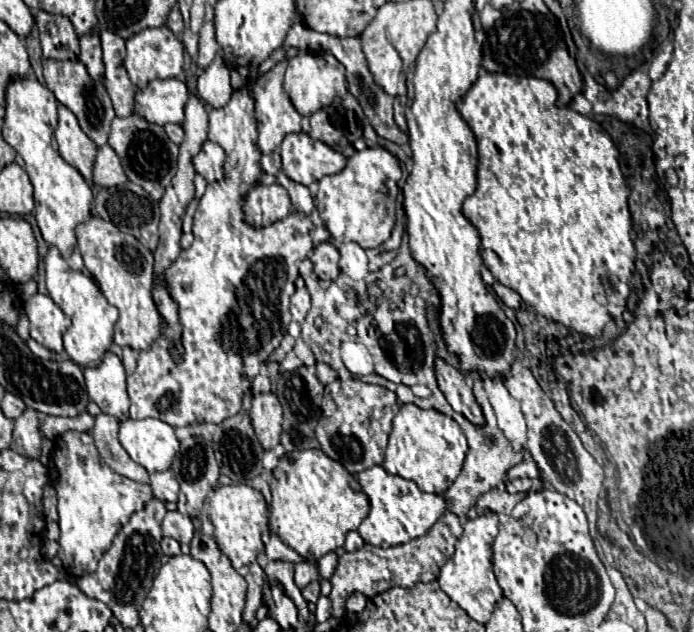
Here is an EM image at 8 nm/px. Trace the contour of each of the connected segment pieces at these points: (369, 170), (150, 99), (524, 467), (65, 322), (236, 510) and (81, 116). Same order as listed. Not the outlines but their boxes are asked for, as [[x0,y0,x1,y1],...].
[[315,146,401,248],[135,78,187,126],[507,462,539,480],[23,294,71,354],[209,484,268,570],[43,58,115,146]]

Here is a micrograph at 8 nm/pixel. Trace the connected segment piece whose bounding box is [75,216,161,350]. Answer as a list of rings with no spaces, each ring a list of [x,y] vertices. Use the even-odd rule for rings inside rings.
[[[91,216],[87,222],[79,224],[75,234],[77,248],[85,260],[87,270],[99,284],[107,302],[119,310],[113,338],[115,344],[131,346],[133,350],[149,348],[151,340],[155,340],[155,336],[161,332],[159,312],[153,306],[151,296],[151,250],[99,216]]]

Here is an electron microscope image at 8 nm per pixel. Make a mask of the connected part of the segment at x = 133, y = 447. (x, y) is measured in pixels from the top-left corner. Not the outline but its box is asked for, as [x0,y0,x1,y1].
[119,418,179,472]

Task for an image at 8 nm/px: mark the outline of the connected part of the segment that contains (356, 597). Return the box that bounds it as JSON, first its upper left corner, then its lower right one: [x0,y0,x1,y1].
[347,594,367,612]

